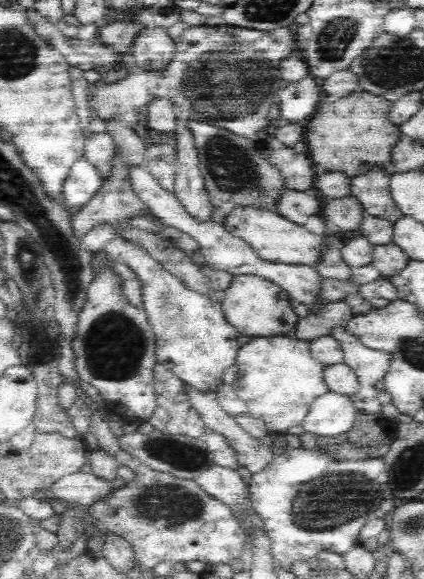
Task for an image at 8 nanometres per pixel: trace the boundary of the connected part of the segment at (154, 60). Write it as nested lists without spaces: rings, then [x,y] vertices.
[[[154,23],[153,27],[143,27],[135,37],[130,51],[135,64],[141,69],[161,69],[172,59],[174,38],[164,27]]]

